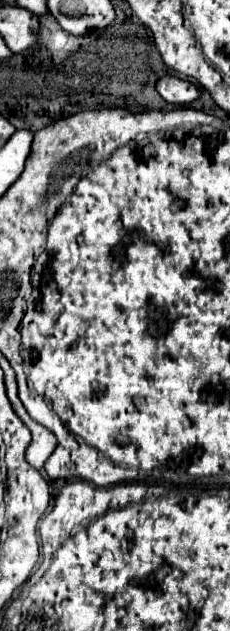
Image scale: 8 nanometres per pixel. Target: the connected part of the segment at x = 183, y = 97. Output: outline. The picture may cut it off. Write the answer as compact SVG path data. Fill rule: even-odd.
M164 76L158 80L156 90L168 104L190 104L200 98L200 88L194 82L176 76Z

